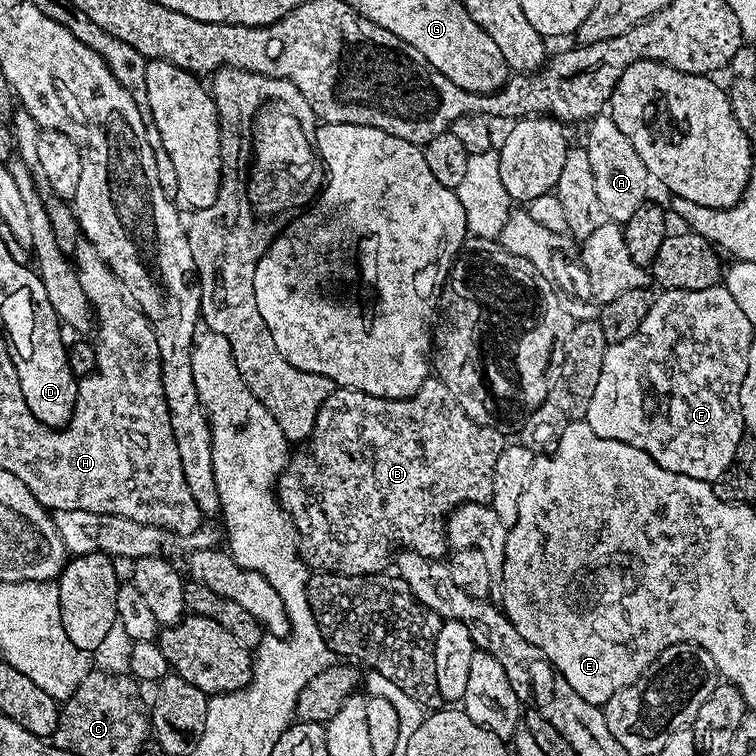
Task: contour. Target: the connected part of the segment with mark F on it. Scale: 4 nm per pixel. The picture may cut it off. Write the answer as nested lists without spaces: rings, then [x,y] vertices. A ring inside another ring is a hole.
[[[723,286],[707,288],[706,290],[682,290],[670,288],[661,291],[656,297],[654,306],[650,306],[650,314],[642,321],[642,326],[630,338],[617,344],[610,344],[602,358],[602,374],[598,378],[598,386],[594,386],[594,398],[590,398],[586,422],[594,434],[607,440],[626,442],[646,454],[650,454],[662,467],[669,468],[672,472],[681,472],[690,478],[699,480],[717,480],[728,468],[733,467],[740,437],[745,435],[742,414],[740,413],[740,383],[746,374],[748,366],[748,351],[754,343],[754,329],[750,318],[742,314],[742,306],[734,300],[734,294]]]

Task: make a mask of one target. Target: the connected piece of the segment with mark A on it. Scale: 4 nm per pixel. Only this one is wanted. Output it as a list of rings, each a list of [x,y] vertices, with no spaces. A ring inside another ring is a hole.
[[[601,114],[591,121],[588,130],[586,147],[590,158],[590,170],[594,170],[594,186],[598,190],[598,198],[602,201],[602,210],[606,210],[609,221],[621,226],[649,199],[648,184],[650,177],[642,158],[638,158],[638,150],[630,146],[630,138],[618,130],[611,115]]]

